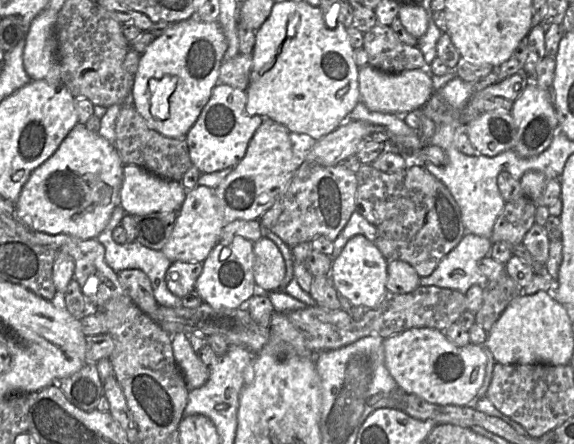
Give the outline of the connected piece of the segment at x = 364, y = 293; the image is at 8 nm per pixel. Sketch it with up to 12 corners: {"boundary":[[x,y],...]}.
{"boundary":[[363,235],[332,259],[330,278],[355,307],[376,308],[388,264]]}

